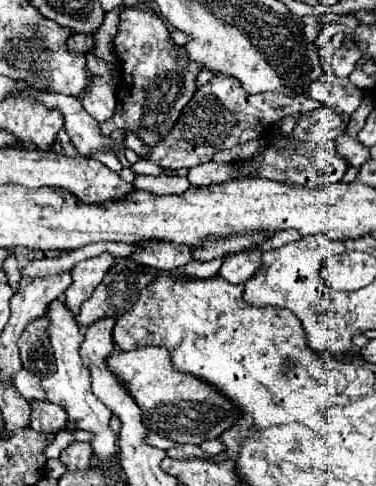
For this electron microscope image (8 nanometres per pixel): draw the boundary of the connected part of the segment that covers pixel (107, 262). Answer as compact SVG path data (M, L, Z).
M103 252L95 258L87 258L87 260L79 262L71 270L73 282L65 290L65 304L69 306L69 310L73 314L77 314L79 306L93 294L95 286L105 278L105 274L113 266L113 262L115 262L115 258L109 252Z

